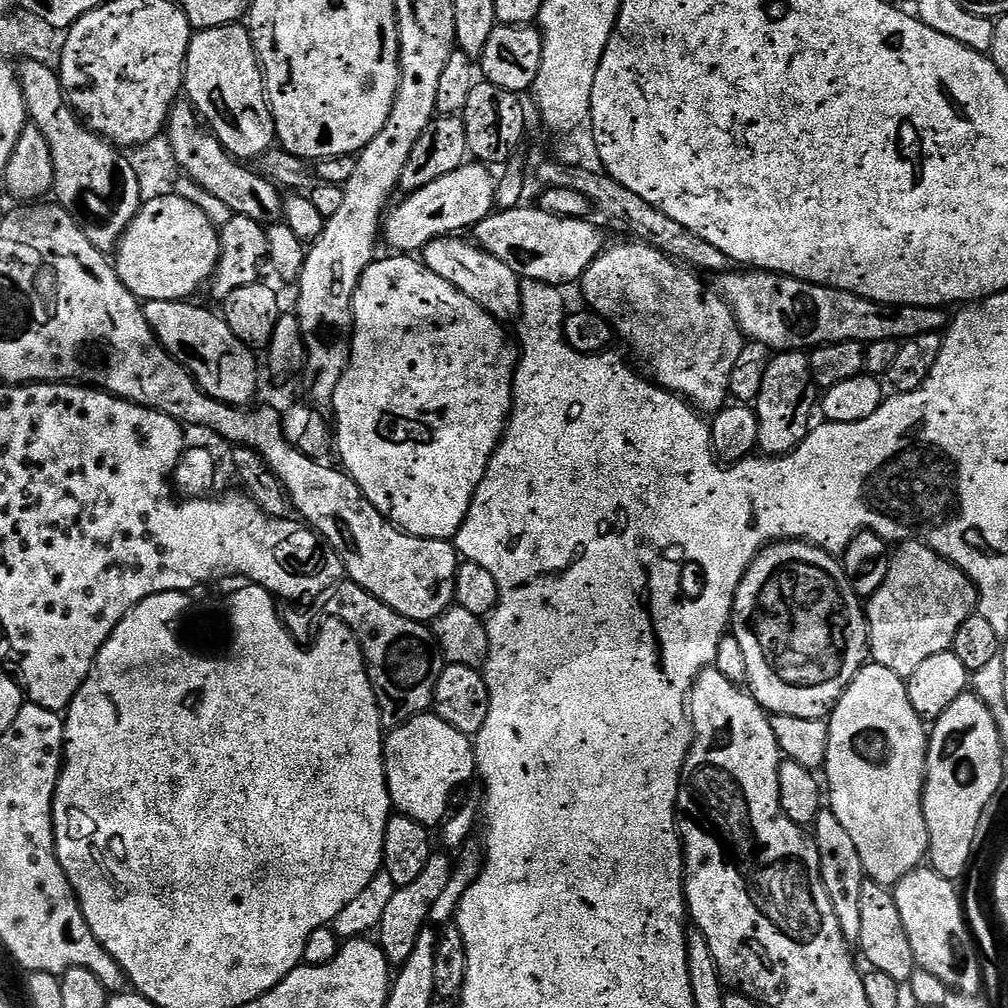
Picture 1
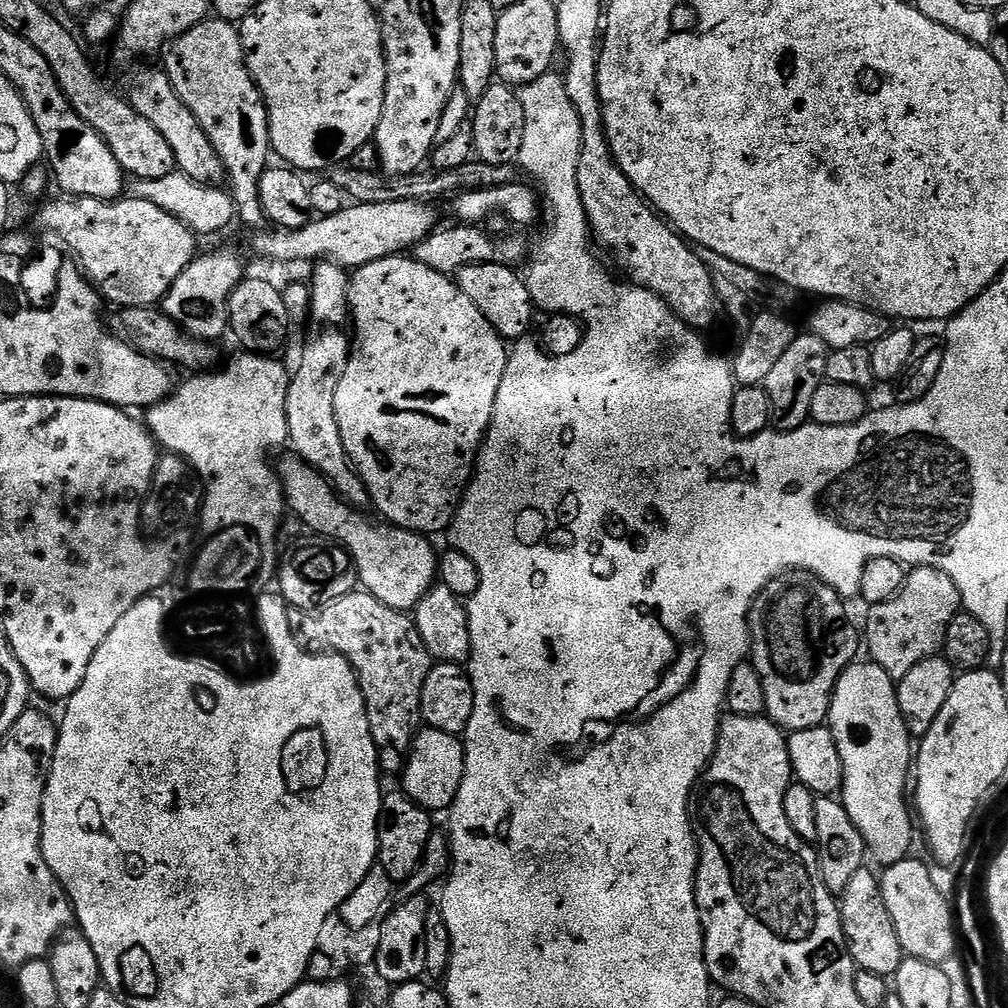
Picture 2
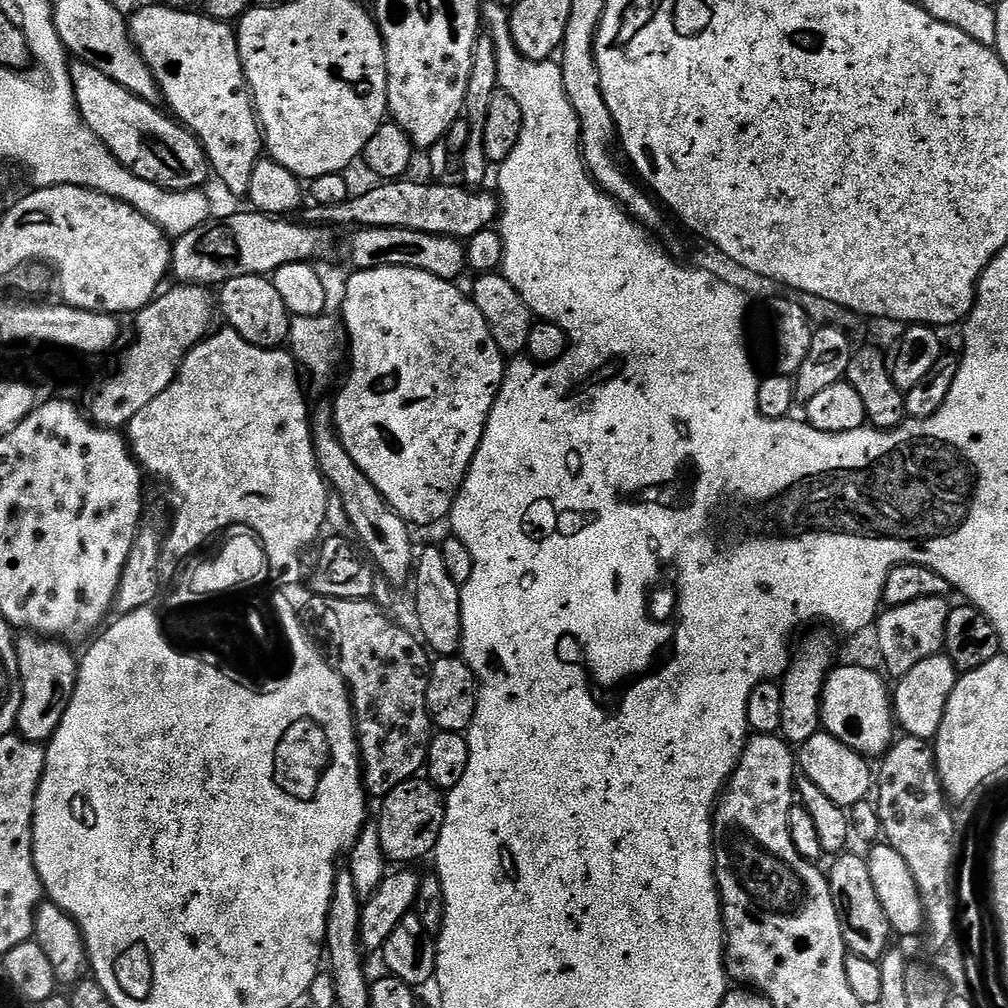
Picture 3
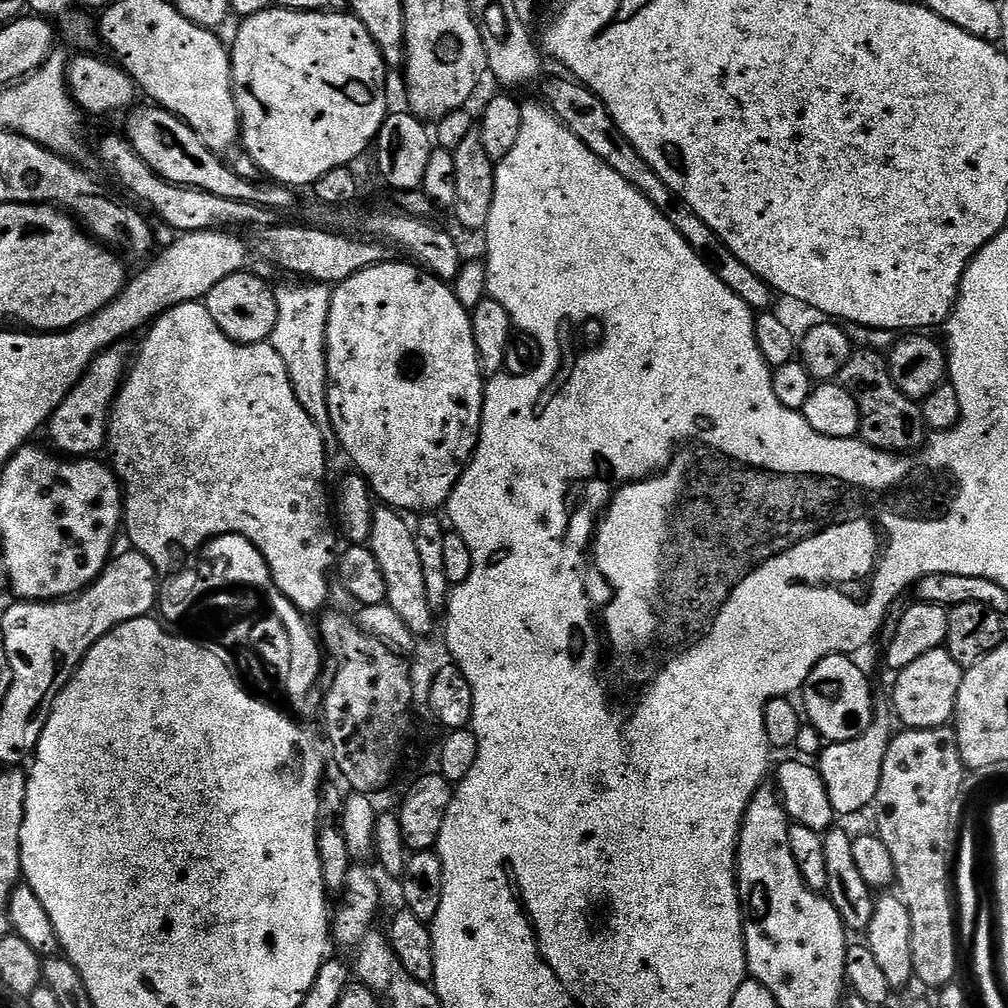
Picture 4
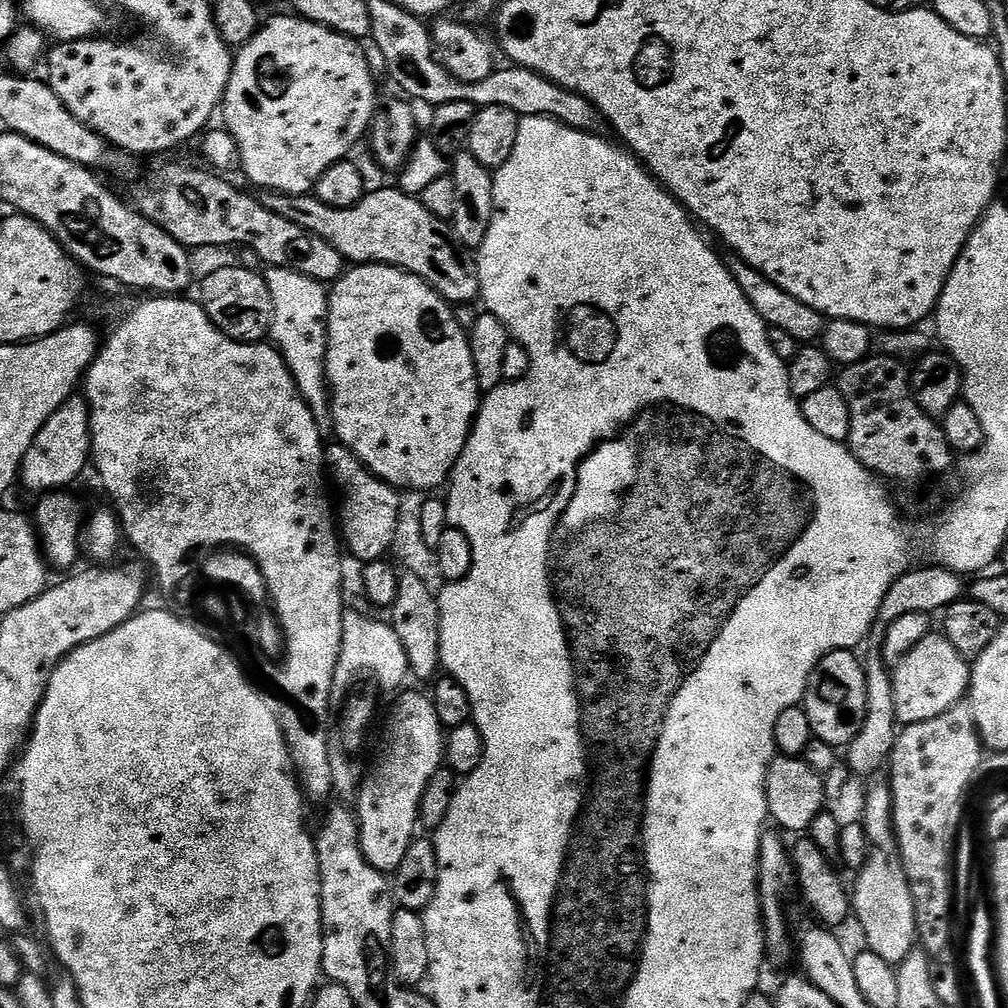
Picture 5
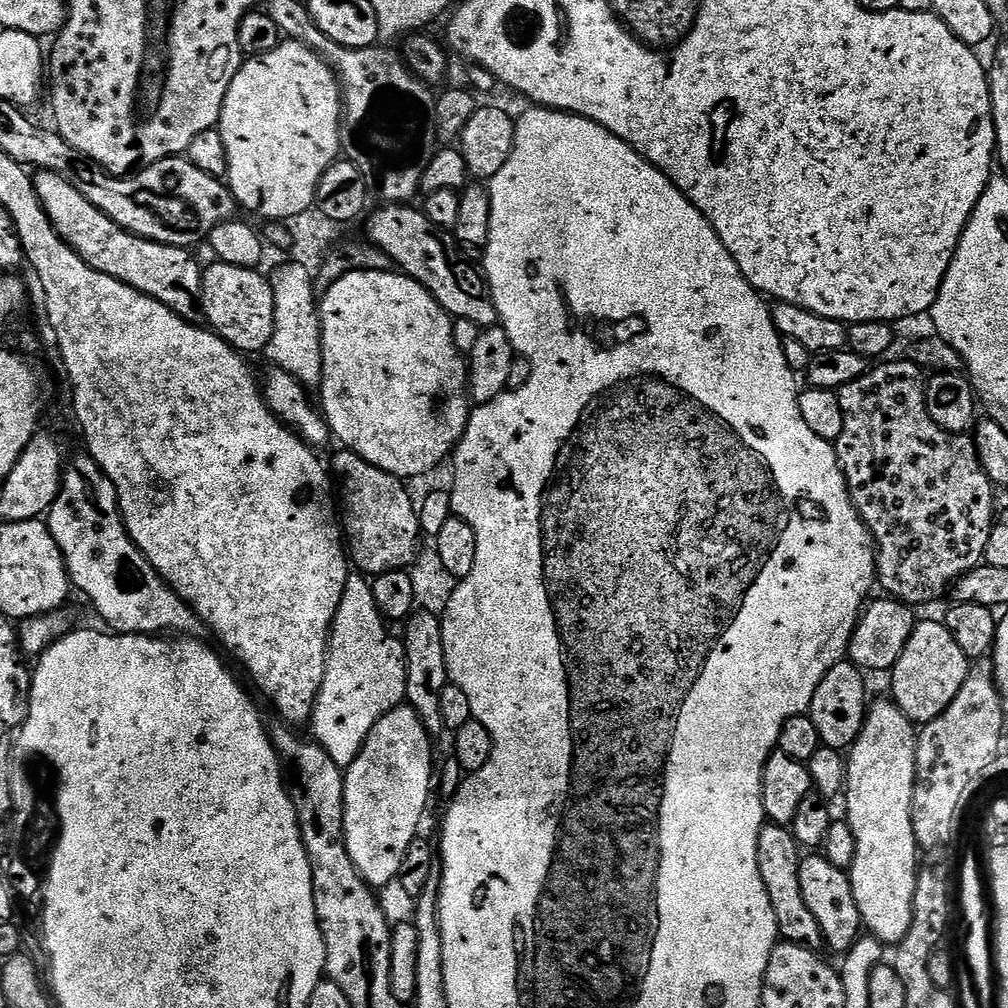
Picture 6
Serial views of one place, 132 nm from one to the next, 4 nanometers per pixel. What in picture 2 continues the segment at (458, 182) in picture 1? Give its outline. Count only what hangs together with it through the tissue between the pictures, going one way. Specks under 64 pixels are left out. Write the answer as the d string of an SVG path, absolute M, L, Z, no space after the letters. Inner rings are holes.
M423 200L382 202L381 204L351 203L342 214L313 219L304 228L260 230L255 233L252 248L257 257L291 262L304 259L311 262L339 264L345 270L355 270L387 256L415 249L437 227L436 212Z

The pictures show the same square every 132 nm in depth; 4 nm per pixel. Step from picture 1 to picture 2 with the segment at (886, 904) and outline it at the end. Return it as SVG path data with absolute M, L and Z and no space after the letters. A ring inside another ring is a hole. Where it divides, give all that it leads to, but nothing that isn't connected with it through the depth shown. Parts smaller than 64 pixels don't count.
M868 866L860 868L858 874L850 878L846 890L839 893L840 921L848 943L848 952L856 963L857 969L861 972L892 978L902 966L905 954L902 950L902 942L898 942L894 922L890 918L882 896L880 876L872 873L870 868Z

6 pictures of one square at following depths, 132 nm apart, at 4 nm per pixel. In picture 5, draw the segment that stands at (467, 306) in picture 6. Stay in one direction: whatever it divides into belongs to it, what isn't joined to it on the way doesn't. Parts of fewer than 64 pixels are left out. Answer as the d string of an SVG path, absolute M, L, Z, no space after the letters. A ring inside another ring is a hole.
M399 187L369 191L349 208L326 206L326 202L322 202L315 194L291 196L285 192L270 191L263 193L262 203L266 210L278 214L278 218L286 218L286 222L294 222L294 226L302 226L302 230L330 242L330 246L334 246L334 250L338 250L338 254L353 265L388 264L391 268L401 268L403 272L422 278L443 300L453 306L471 304L479 297L480 275L473 253L458 242L449 221L440 220L417 197L407 196Z

